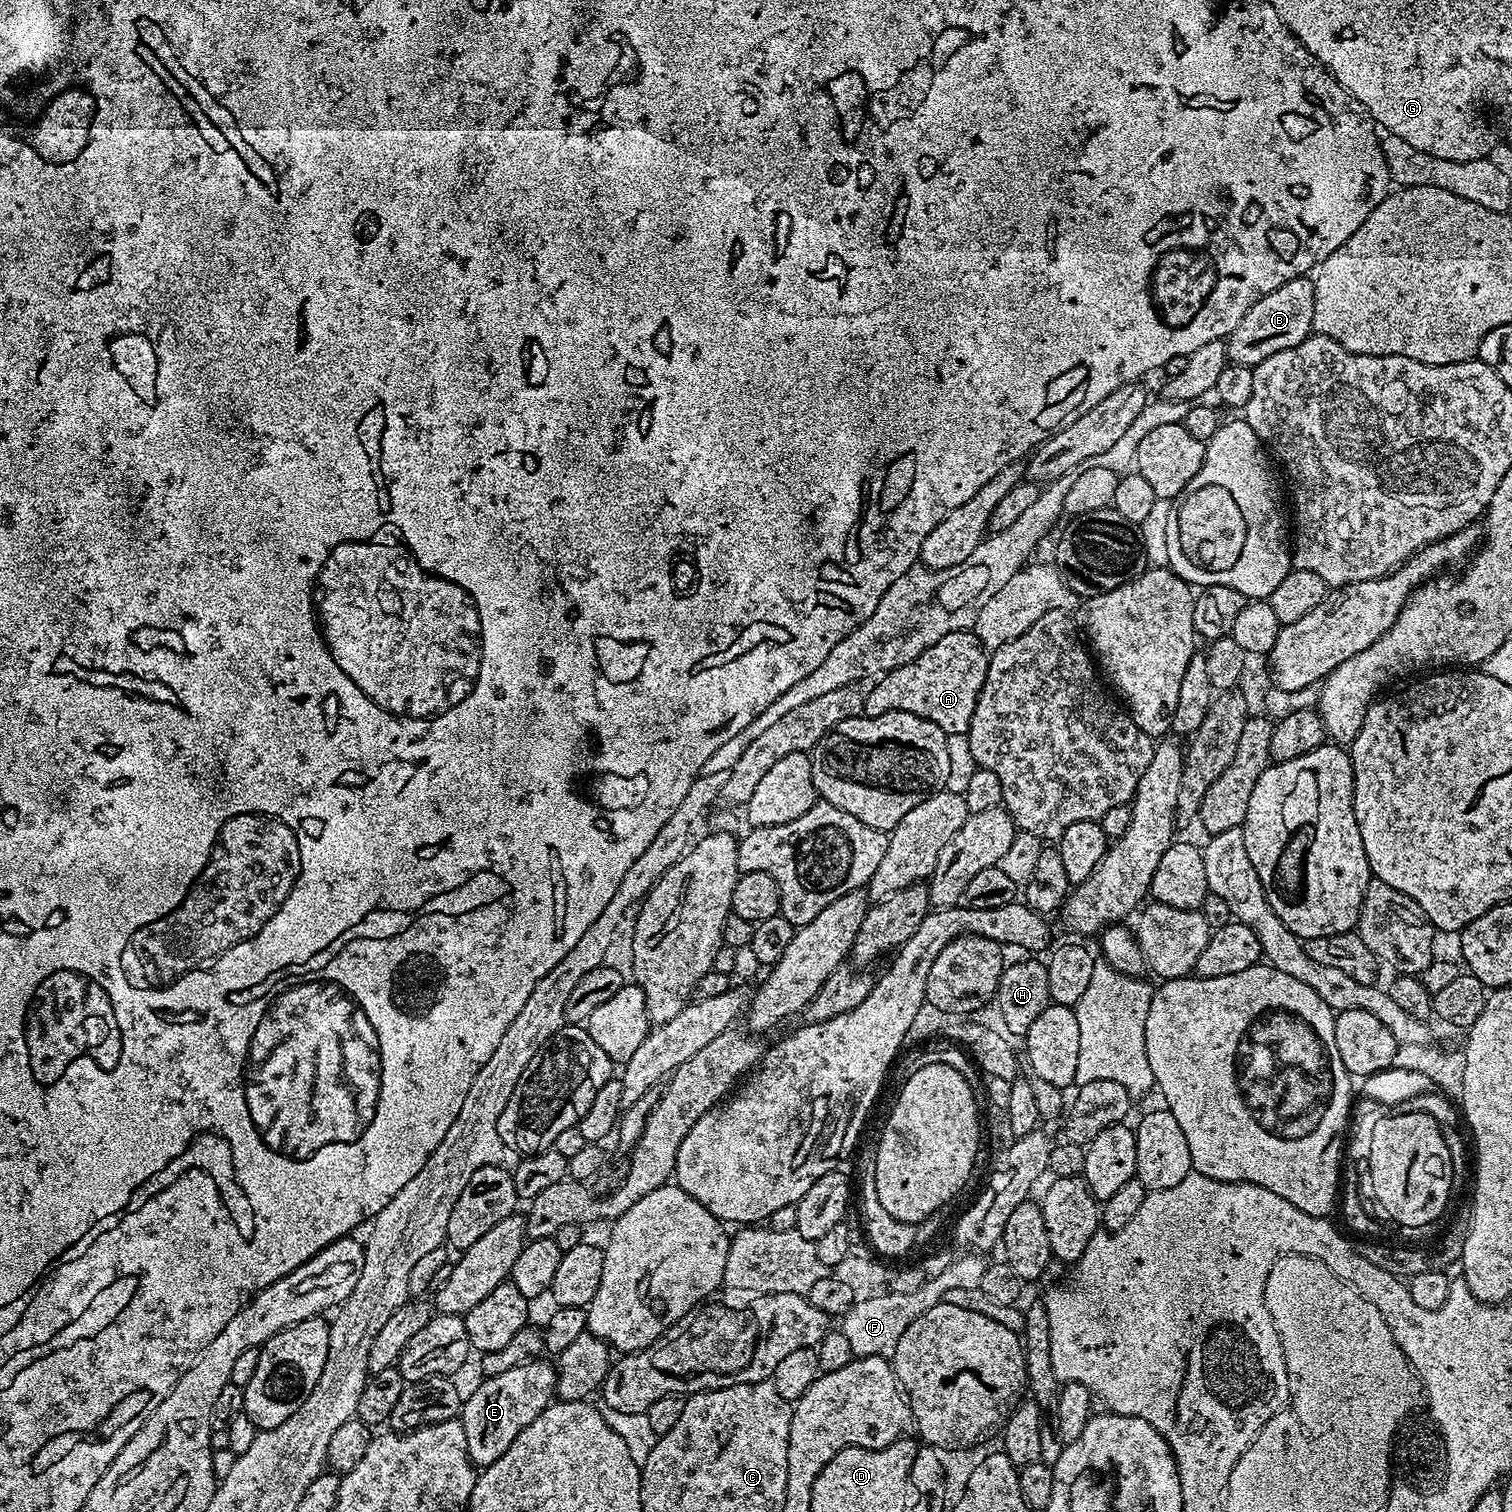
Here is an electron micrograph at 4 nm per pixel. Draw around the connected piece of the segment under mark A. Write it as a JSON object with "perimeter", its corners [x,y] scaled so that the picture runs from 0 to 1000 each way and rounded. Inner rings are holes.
{"perimeter":[[[638,417],[626,419],[626,422],[620,422],[618,427],[615,427],[609,434],[604,435],[603,438],[597,439],[584,445],[577,452],[580,452],[577,456],[573,456],[571,461],[571,473],[583,474],[587,471],[601,471],[618,478],[618,480],[622,481],[625,487],[638,485],[644,475],[644,467],[647,464],[647,459],[652,451],[654,436],[654,432],[644,417]]]}

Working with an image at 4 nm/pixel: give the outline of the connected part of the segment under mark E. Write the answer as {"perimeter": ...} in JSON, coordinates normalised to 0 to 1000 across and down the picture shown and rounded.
{"perimeter":[[[360,898],[349,899],[347,902],[340,903],[340,906],[334,906],[333,909],[327,909],[318,913],[310,923],[309,921],[303,938],[308,946],[310,964],[315,972],[319,972],[329,967],[329,964],[332,964],[332,962],[337,959],[337,954],[340,954],[340,951],[343,951],[343,948],[345,948],[345,946],[348,946],[348,943],[351,943],[351,940],[353,940],[353,938],[356,938],[356,935],[358,935],[358,933],[366,928],[368,923],[368,903],[365,901],[362,902]]]}

